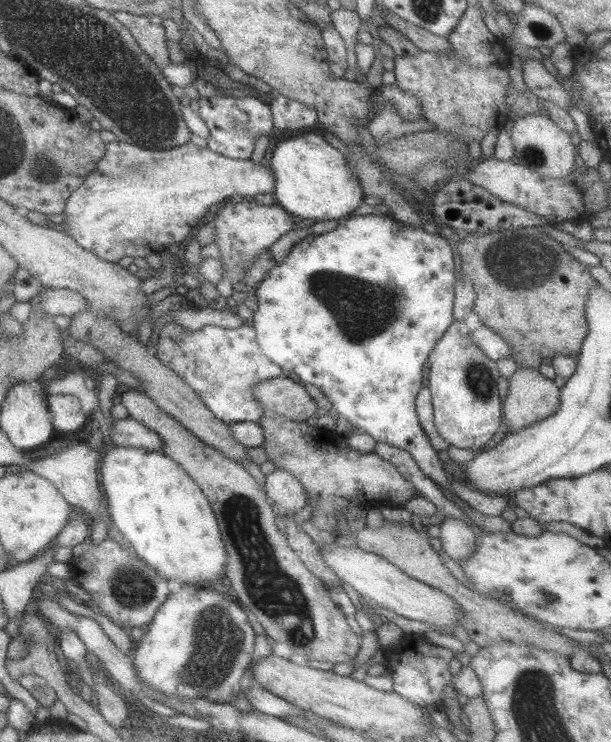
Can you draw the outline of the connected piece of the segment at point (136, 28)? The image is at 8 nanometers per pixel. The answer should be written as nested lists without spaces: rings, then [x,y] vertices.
[[[116,11],[113,15],[128,29],[142,50],[163,69],[171,60],[164,35],[163,17]]]

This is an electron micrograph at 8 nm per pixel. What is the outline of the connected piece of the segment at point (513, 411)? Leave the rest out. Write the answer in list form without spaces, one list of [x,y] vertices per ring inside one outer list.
[[[518,366],[512,377],[508,379],[508,382],[508,394],[503,406],[509,432],[522,430],[535,422],[540,422],[560,408],[561,389],[556,386],[553,380],[542,376],[539,369]]]

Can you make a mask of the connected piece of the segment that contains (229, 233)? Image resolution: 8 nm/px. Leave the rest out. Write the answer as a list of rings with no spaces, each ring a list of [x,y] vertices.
[[[252,198],[232,205],[230,199],[221,205],[212,224],[216,227],[214,244],[220,248],[220,260],[228,268],[228,276],[232,284],[240,283],[248,272],[247,268],[258,256],[268,251],[274,242],[294,228],[293,214],[286,212],[280,205],[264,206]]]

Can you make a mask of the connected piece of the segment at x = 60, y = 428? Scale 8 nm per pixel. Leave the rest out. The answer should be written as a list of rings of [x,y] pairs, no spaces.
[[[74,395],[47,396],[47,407],[58,436],[68,436],[83,428],[87,414],[81,400]]]

